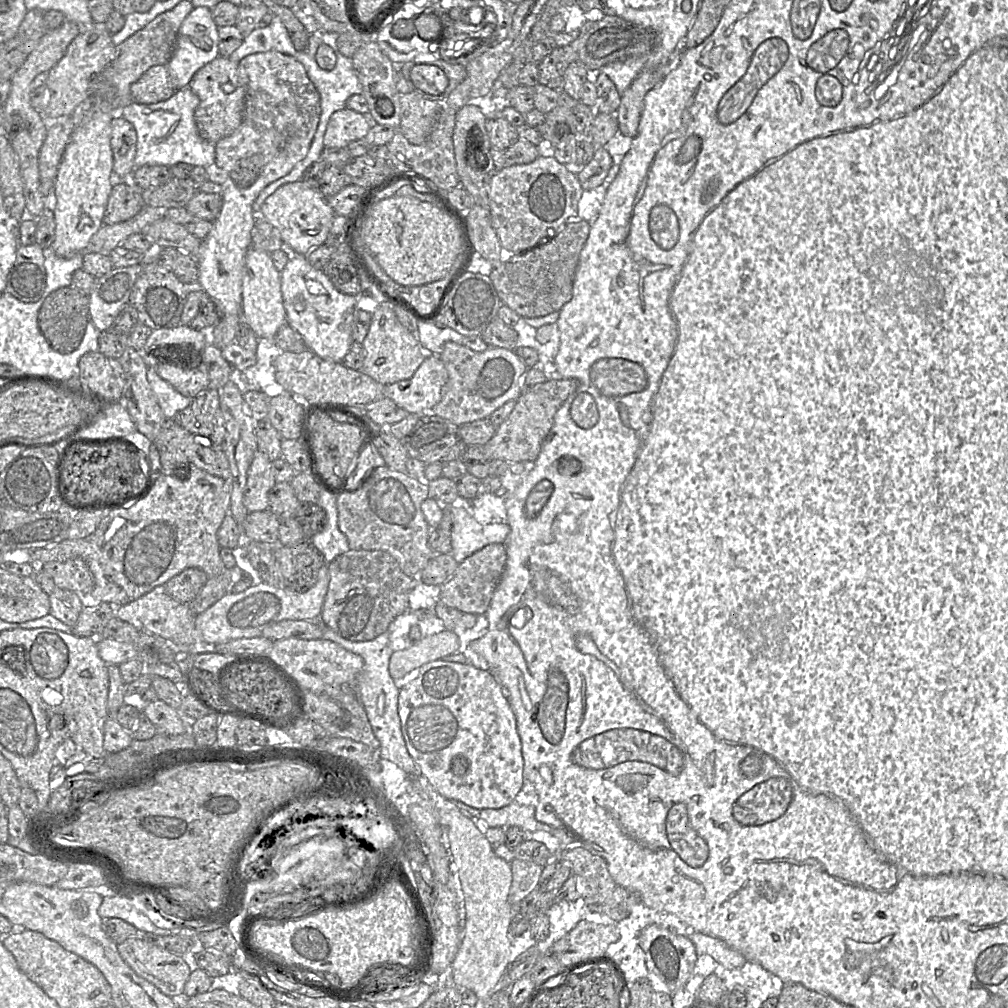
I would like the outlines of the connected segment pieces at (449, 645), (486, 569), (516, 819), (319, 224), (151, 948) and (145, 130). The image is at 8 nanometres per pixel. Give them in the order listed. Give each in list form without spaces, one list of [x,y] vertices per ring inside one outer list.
[[[450,630],[422,637],[409,648],[394,651],[389,660],[393,679],[402,679],[422,665],[462,651],[458,635]]]
[[[502,543],[489,544],[459,563],[453,576],[440,587],[439,601],[464,613],[485,614],[502,577],[507,553]]]
[[[455,801],[455,804],[462,811],[467,811],[484,819],[490,827],[508,828],[517,826],[524,832],[543,831],[550,834],[550,829],[547,828],[548,825],[537,821],[535,807],[531,805],[521,805],[516,801],[502,808],[474,808],[462,801]]]
[[[302,181],[290,182],[279,187],[263,203],[260,214],[279,232],[284,247],[292,255],[306,255],[323,245],[331,228],[335,213],[321,192]]]
[[[133,936],[118,944],[118,952],[128,966],[168,997],[184,996],[190,969],[180,955]]]
[[[189,87],[176,90],[168,100],[156,104],[126,103],[118,114],[130,122],[136,131],[135,168],[145,165],[171,167],[177,163],[207,167],[215,163],[215,144],[200,136],[195,122],[198,105],[199,98]]]

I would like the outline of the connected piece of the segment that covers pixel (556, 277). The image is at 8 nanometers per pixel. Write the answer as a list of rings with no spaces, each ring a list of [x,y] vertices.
[[[574,218],[548,243],[525,254],[509,254],[495,264],[489,275],[502,302],[535,329],[554,324],[559,311],[572,298],[580,253],[587,241],[590,223]]]

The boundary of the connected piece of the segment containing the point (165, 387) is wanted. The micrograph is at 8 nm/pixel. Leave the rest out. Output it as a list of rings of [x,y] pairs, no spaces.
[[[148,367],[147,379],[167,419],[174,419],[176,414],[189,406],[193,398],[187,397],[174,389],[156,372],[156,367]]]

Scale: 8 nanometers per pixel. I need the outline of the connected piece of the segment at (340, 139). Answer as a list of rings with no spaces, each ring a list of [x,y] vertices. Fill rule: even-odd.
[[[344,108],[329,118],[324,134],[324,147],[344,148],[351,142],[364,139],[370,127],[363,114]]]

